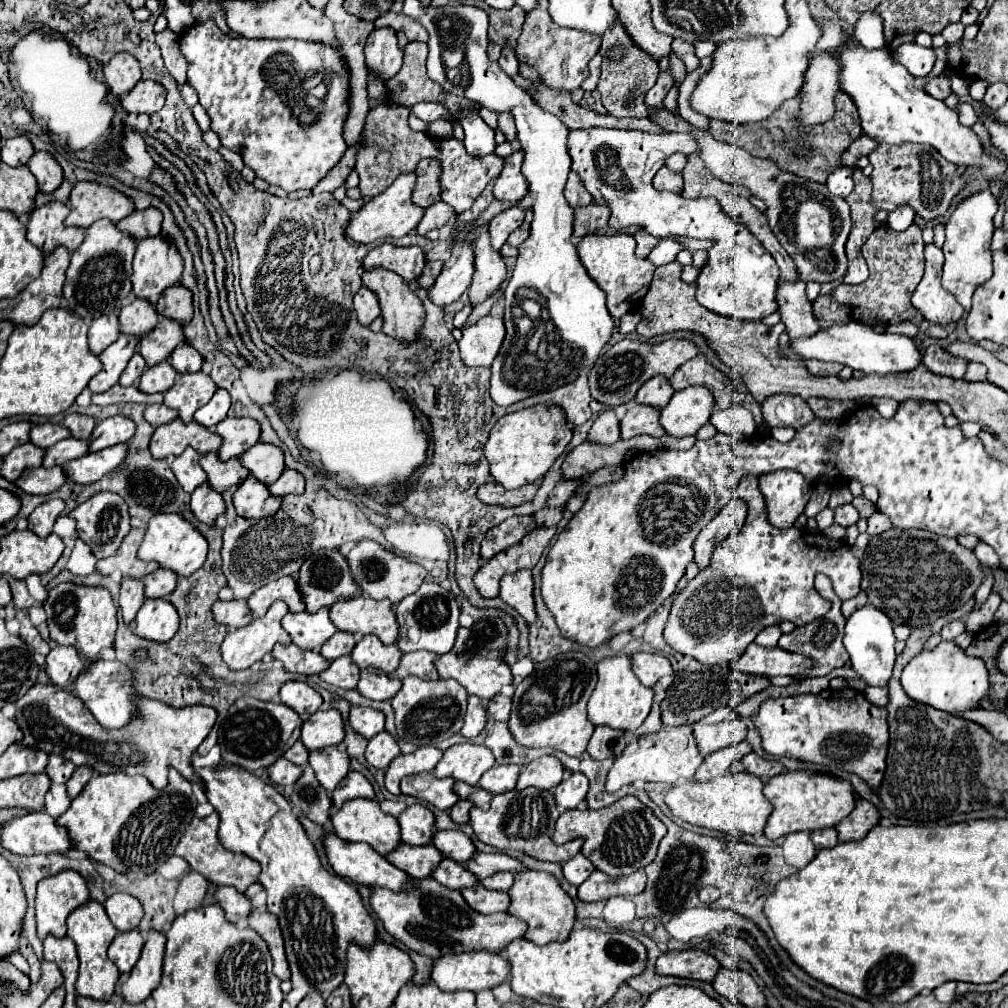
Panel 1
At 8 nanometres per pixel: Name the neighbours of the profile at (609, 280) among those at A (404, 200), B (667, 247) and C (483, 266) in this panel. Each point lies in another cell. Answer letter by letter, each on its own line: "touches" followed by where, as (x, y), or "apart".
A: apart
B: touches (651, 262)
C: apart

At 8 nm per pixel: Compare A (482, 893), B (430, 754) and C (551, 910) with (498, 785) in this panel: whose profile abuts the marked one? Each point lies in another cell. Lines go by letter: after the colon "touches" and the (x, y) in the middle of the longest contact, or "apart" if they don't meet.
A: apart
B: apart
C: apart

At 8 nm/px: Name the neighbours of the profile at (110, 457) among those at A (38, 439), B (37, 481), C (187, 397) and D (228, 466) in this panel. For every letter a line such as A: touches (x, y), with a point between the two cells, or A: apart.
A: apart
B: touches (65, 473)
C: apart
D: apart

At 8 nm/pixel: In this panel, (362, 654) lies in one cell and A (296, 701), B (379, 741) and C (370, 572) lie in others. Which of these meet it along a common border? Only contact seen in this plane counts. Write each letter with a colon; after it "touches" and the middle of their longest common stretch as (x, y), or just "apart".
A: apart
B: apart
C: apart

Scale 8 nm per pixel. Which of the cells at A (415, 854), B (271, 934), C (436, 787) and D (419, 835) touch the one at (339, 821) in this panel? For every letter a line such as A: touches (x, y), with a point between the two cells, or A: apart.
A: touches (395, 849)
B: apart
C: apart
D: touches (400, 829)

